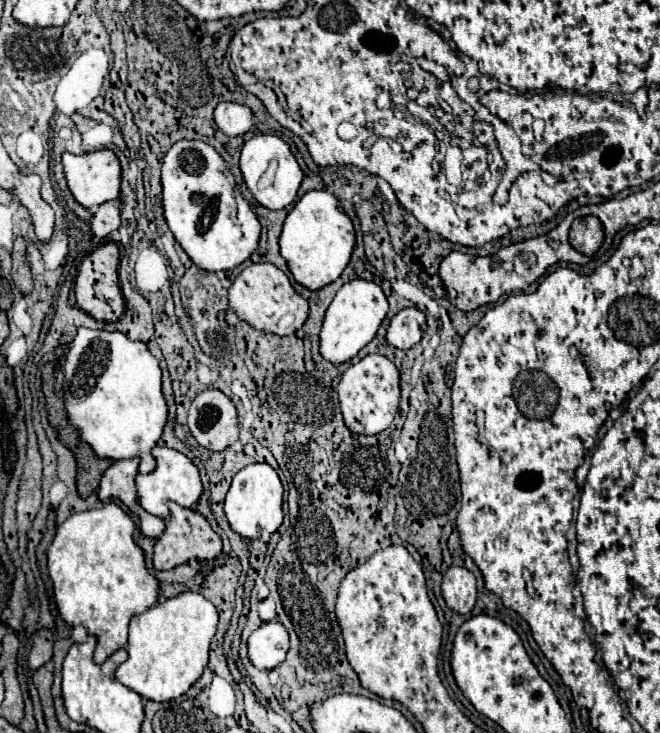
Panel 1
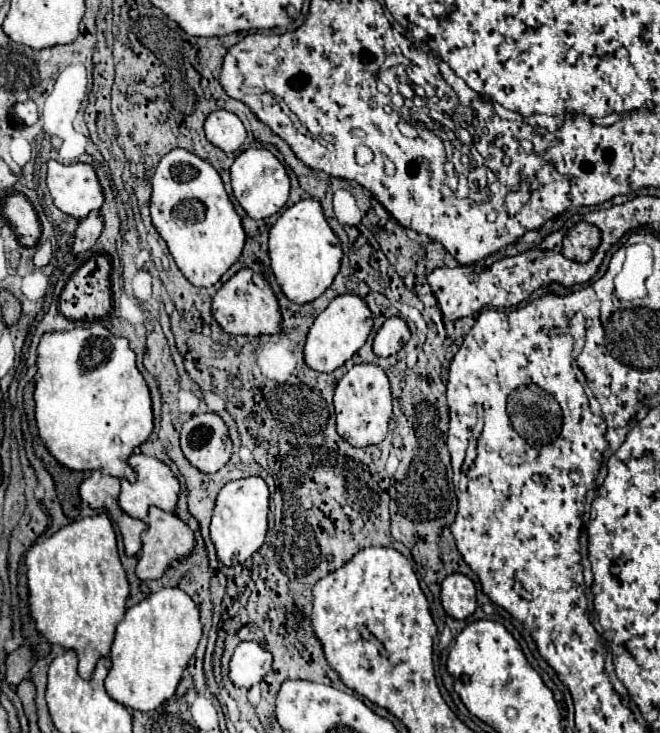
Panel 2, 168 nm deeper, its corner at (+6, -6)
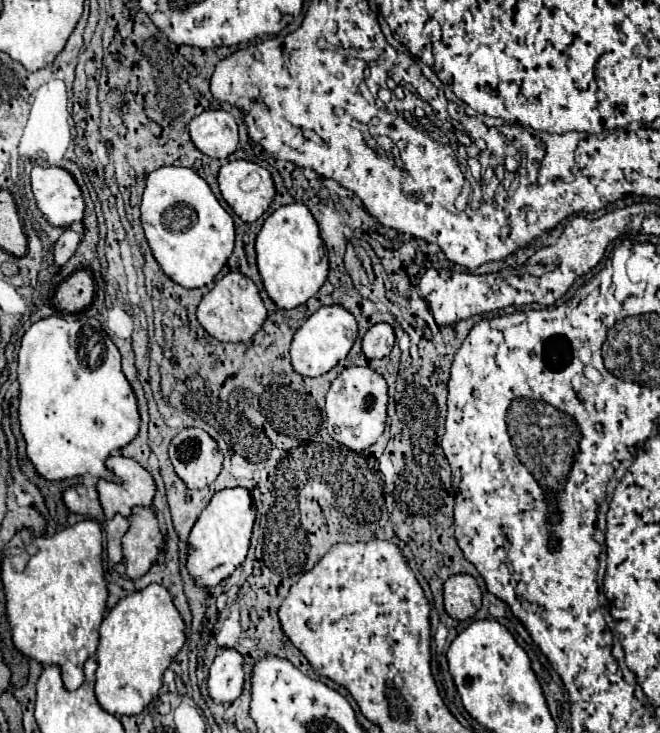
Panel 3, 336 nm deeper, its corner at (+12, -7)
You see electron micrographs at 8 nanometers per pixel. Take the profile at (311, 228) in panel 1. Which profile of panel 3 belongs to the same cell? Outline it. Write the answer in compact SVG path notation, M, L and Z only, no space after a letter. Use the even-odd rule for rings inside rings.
M292 202L292 204L280 206L264 220L264 224L256 236L256 264L258 264L258 272L262 276L264 290L278 308L296 308L320 290L320 286L324 284L326 274L328 274L328 256L326 256L324 244L320 240L318 224L304 204Z

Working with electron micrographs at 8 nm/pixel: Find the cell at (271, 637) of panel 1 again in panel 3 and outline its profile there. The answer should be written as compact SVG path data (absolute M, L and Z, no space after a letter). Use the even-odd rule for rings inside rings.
M218 650L208 670L208 694L216 704L234 702L242 694L242 656L236 650Z

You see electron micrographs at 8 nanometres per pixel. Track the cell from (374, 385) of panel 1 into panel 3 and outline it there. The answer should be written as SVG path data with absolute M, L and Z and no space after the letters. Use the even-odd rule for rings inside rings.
M346 368L326 394L326 428L328 434L342 446L360 452L372 446L386 428L388 388L386 380L372 368Z

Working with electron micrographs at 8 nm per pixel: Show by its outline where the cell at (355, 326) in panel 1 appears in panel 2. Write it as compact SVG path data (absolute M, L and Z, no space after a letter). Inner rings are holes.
M352 293L334 297L310 327L310 333L304 345L306 365L312 367L314 371L332 373L334 369L342 367L366 343L370 331L372 331L372 311L368 309L362 297Z

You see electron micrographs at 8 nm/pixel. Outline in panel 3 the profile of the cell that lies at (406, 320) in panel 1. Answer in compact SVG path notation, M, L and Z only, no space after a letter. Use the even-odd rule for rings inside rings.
M374 324L362 338L362 352L366 358L384 358L390 354L394 344L394 330L390 324Z

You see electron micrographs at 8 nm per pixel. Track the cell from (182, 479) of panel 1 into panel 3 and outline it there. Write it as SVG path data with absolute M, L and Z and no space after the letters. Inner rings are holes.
M114 452L108 456L106 468L120 478L120 482L96 482L98 498L108 520L114 514L128 518L134 506L152 506L154 480L150 472L144 470L136 460Z

